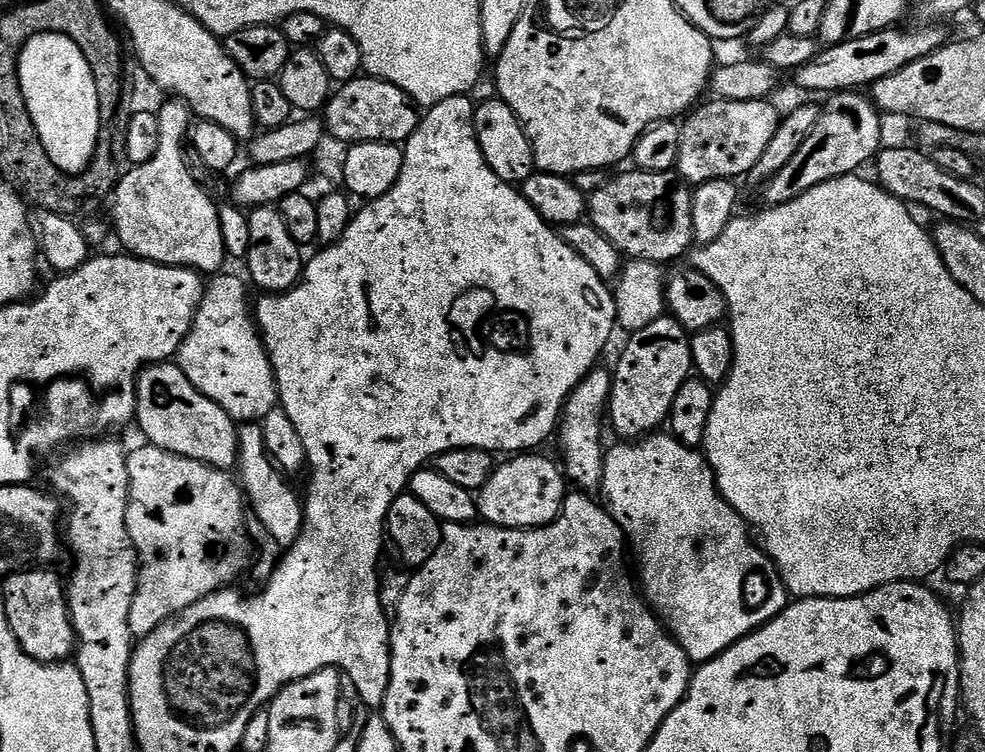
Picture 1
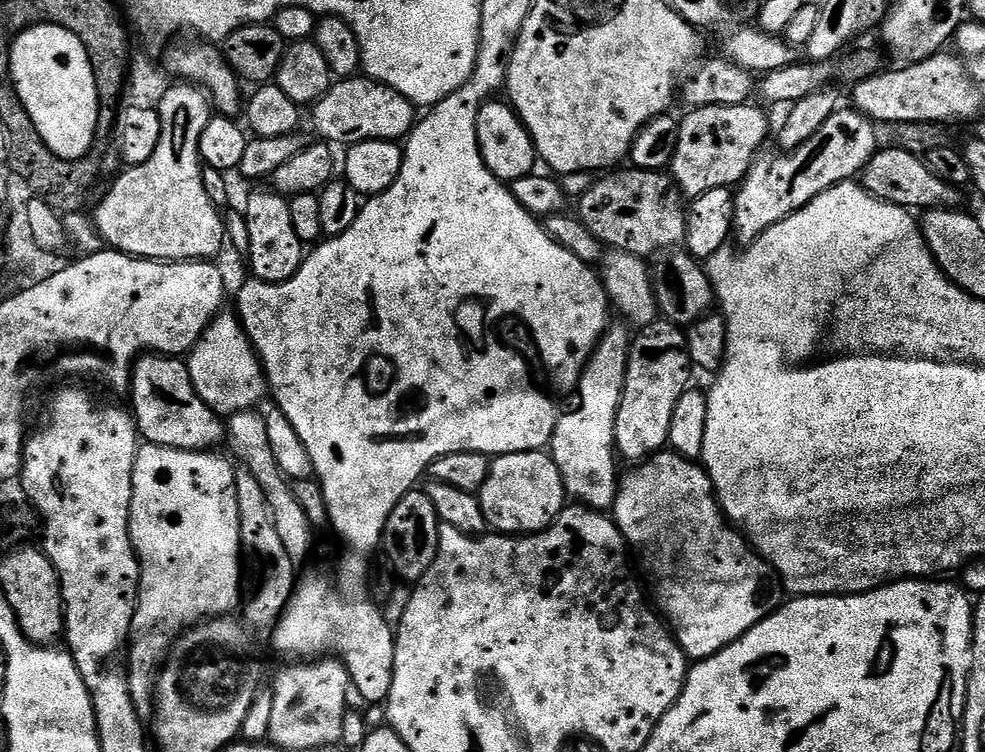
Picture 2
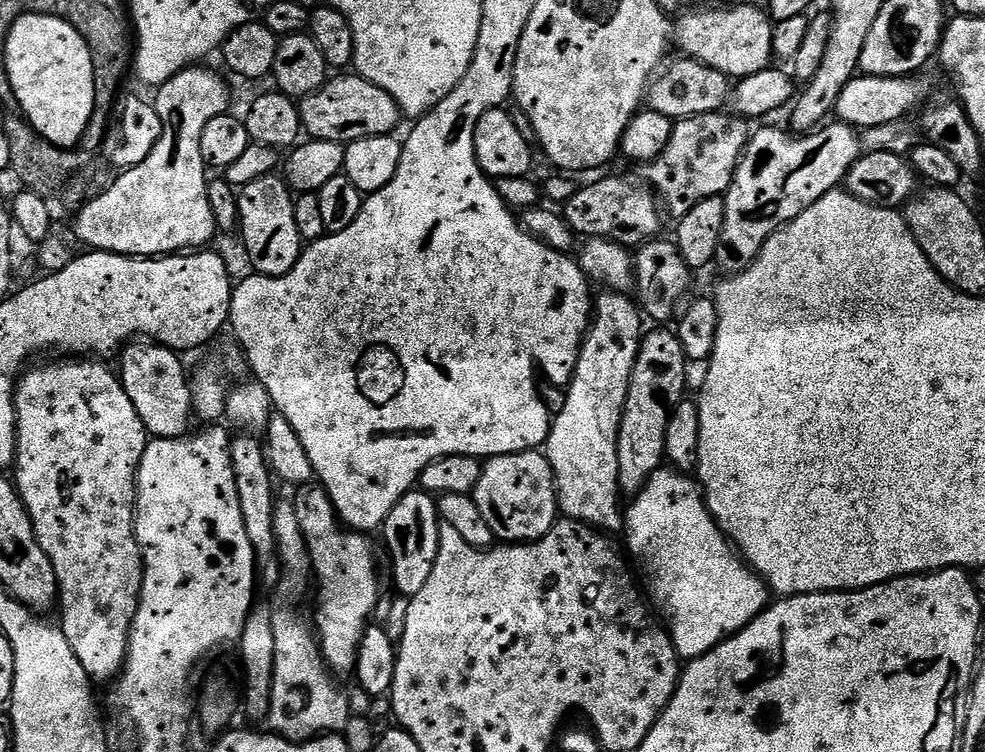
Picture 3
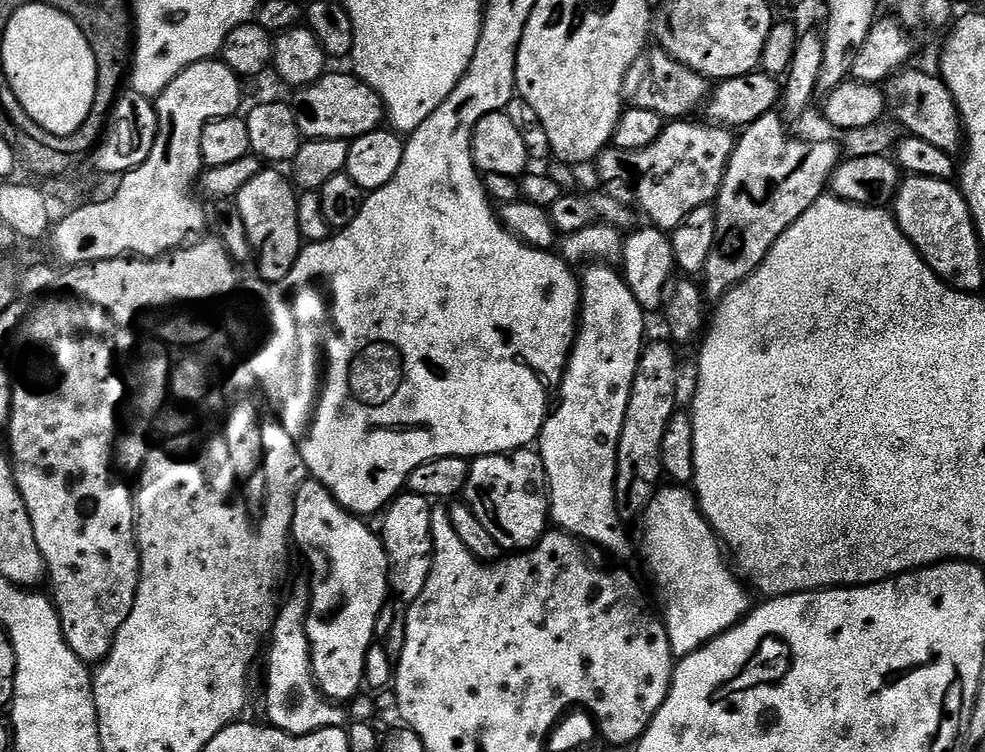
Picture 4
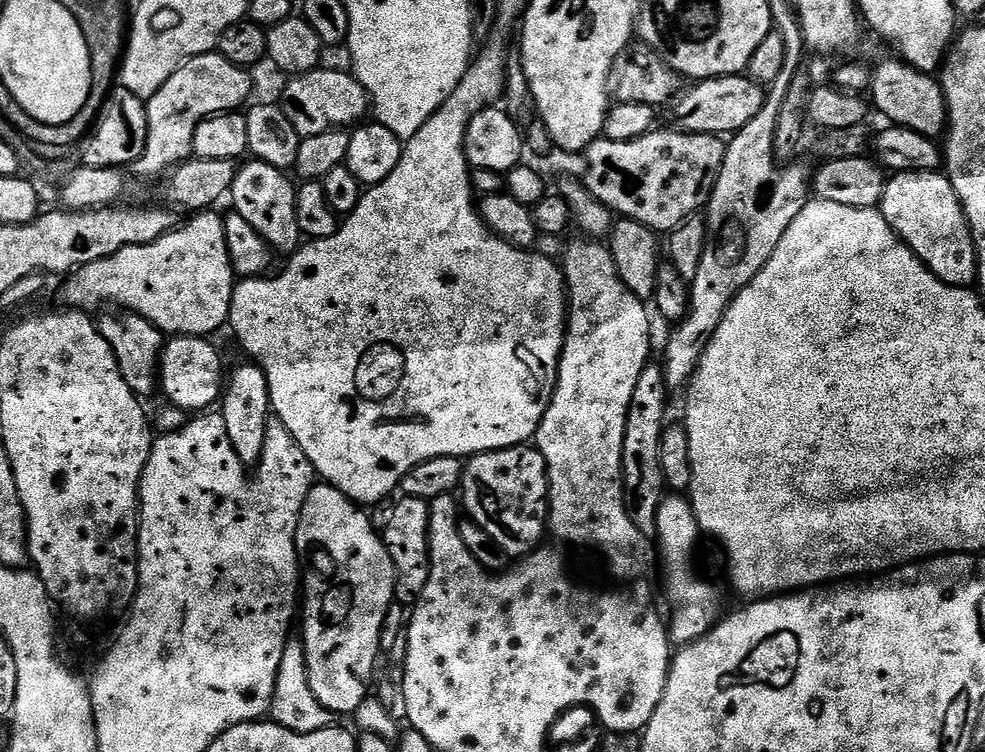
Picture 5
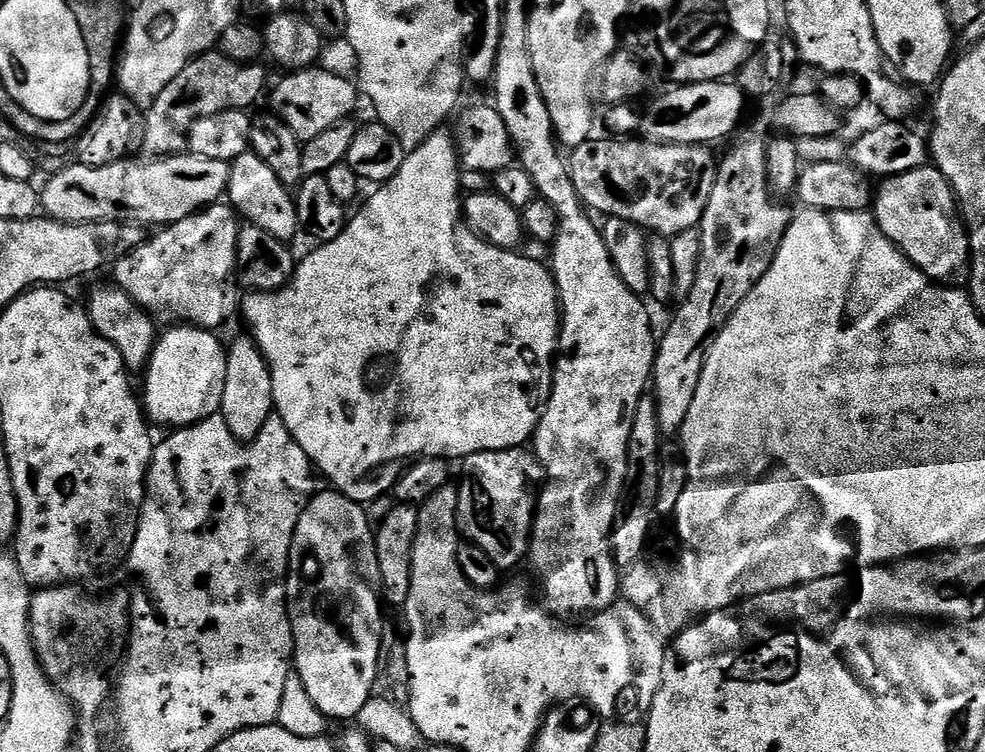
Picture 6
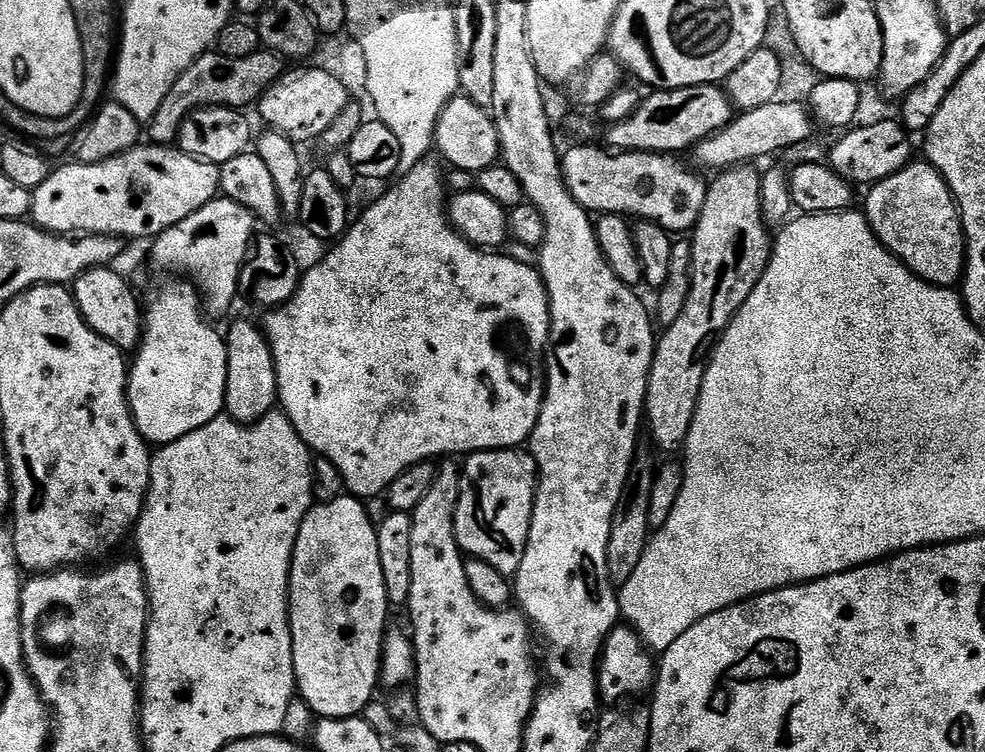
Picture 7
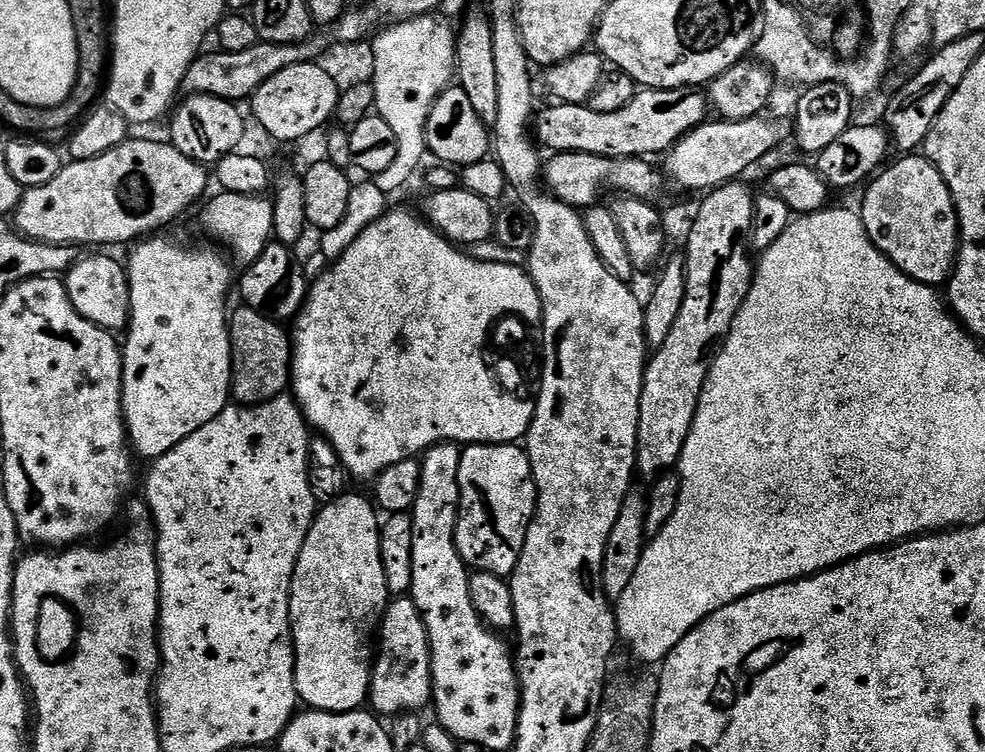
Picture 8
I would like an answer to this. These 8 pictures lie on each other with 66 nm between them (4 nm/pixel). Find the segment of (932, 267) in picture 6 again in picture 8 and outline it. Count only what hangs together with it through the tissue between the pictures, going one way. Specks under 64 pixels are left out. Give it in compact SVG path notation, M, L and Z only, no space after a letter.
M908 154L900 159L904 160L889 163L867 185L864 205L858 208L866 234L876 249L910 278L933 286L947 285L960 247L956 203L952 201L942 174L927 158Z

